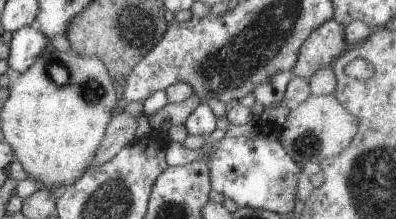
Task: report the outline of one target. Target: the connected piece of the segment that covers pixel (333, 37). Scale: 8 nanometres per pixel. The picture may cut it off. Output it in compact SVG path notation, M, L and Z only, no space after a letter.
M330 19L315 28L301 44L297 61L290 72L307 81L319 68L329 67L348 45L344 40L344 27Z

